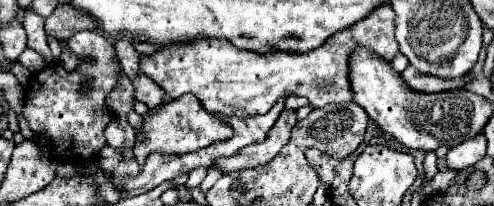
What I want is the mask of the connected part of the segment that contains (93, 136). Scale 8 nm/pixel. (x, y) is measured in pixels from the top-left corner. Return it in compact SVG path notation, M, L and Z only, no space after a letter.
M95 30L77 32L67 40L67 46L77 56L93 56L95 62L83 62L71 72L61 64L37 72L25 96L25 120L33 132L43 132L55 140L55 154L61 160L73 162L75 158L95 158L95 154L107 146L103 130L113 116L105 106L105 98L119 78L119 64L115 62L117 54L109 38Z

